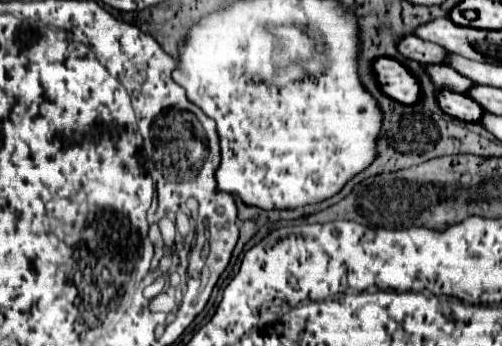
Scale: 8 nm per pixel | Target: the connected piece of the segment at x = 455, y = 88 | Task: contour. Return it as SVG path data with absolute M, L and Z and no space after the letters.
M426 64L424 68L436 88L450 88L452 92L464 94L466 88L470 88L470 84L474 84L474 82L466 80L466 76L454 72L452 68L446 68L446 64Z

